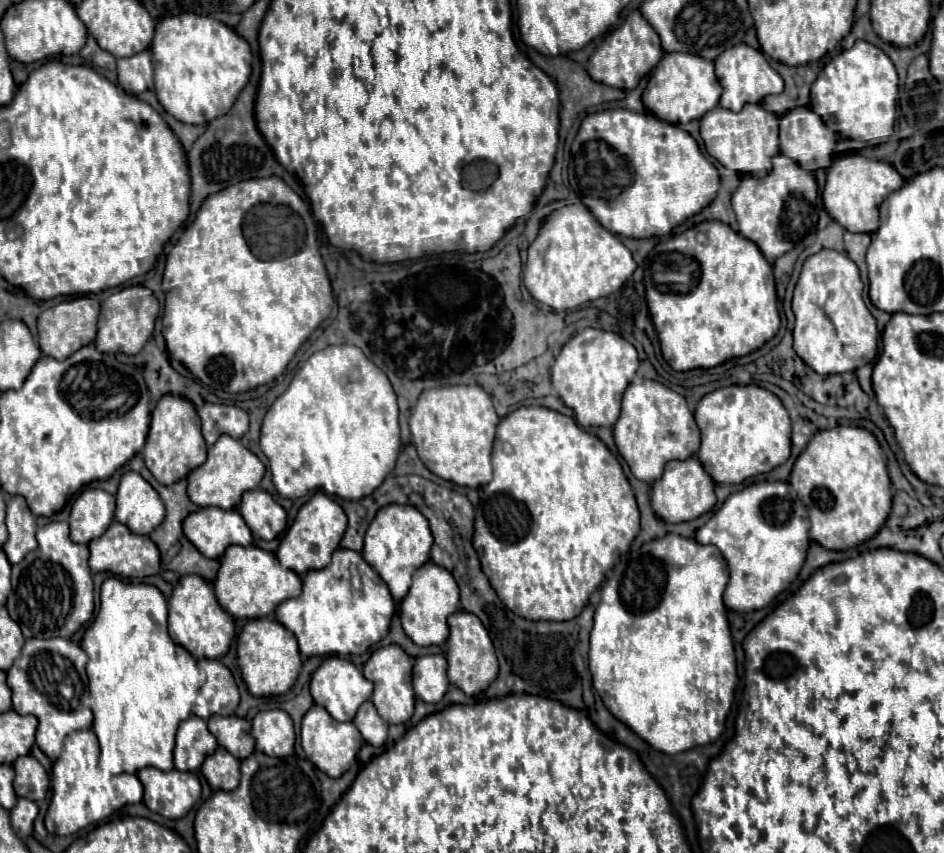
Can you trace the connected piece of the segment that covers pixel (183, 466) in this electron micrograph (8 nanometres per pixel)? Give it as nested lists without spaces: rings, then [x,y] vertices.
[[[165,394],[151,412],[151,426],[143,448],[145,466],[159,484],[171,486],[173,482],[185,478],[193,468],[203,464],[205,458],[207,458],[207,444],[201,436],[201,426],[195,406],[181,396]]]

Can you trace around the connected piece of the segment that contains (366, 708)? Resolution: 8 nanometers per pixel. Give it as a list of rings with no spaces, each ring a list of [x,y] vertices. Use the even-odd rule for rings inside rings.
[[[363,702],[355,714],[355,726],[359,728],[361,736],[373,744],[373,746],[381,746],[387,738],[387,722],[379,716],[377,708],[373,706],[373,702]]]

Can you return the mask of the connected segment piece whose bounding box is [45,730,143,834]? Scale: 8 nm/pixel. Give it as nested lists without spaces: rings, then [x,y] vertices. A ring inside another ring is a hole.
[[[77,730],[65,738],[65,750],[51,764],[51,772],[49,772],[51,788],[53,788],[51,802],[49,802],[49,808],[45,814],[45,828],[49,834],[75,834],[89,824],[105,820],[107,816],[111,816],[113,812],[117,812],[125,804],[141,802],[143,784],[139,784],[139,778],[135,774],[119,774],[115,778],[103,778],[99,772],[97,760],[99,760],[99,744],[97,744],[97,736],[93,734],[93,730]]]

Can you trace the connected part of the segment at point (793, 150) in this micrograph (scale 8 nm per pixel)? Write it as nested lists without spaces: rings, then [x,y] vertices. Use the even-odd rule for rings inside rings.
[[[799,106],[789,110],[779,120],[779,140],[781,140],[781,154],[793,158],[801,168],[815,172],[819,168],[827,168],[833,158],[833,148],[837,142],[837,134],[827,128],[819,114],[815,114],[809,106]]]

